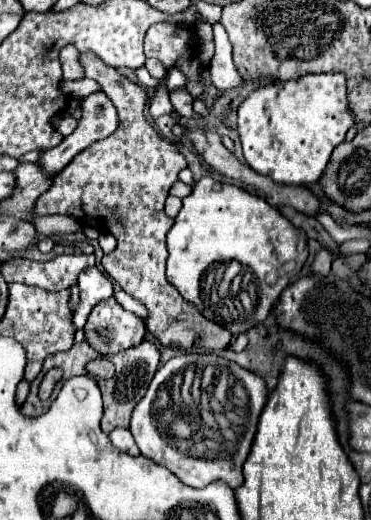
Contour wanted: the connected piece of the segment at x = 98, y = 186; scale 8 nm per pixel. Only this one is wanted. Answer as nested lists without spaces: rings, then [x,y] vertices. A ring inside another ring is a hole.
[[[83,54],[81,64],[85,68],[85,76],[97,80],[101,84],[103,92],[117,106],[121,126],[109,138],[93,142],[89,148],[79,152],[67,164],[53,178],[51,188],[39,196],[35,212],[37,214],[67,214],[67,216],[71,216],[79,222],[85,222],[85,224],[95,222],[95,228],[99,228],[101,225],[105,226],[111,234],[115,234],[117,250],[103,256],[103,268],[127,294],[131,294],[135,300],[139,300],[147,308],[149,316],[145,318],[145,326],[163,346],[175,346],[175,348],[181,348],[187,352],[199,350],[199,348],[207,348],[207,350],[227,348],[231,342],[231,332],[221,328],[219,324],[207,320],[205,316],[201,316],[201,312],[191,302],[183,300],[181,294],[175,290],[175,286],[171,286],[165,278],[165,260],[167,260],[165,236],[167,236],[169,228],[173,226],[173,218],[169,218],[163,212],[163,204],[165,204],[165,198],[169,196],[171,184],[177,180],[177,174],[183,168],[187,168],[185,156],[179,152],[179,148],[175,144],[161,140],[161,136],[153,130],[153,126],[147,124],[147,120],[143,116],[147,92],[139,84],[129,82],[115,68],[105,66],[103,62],[99,62],[91,54]]]

